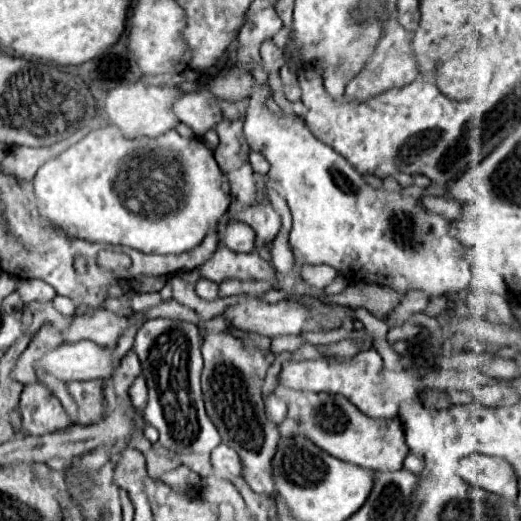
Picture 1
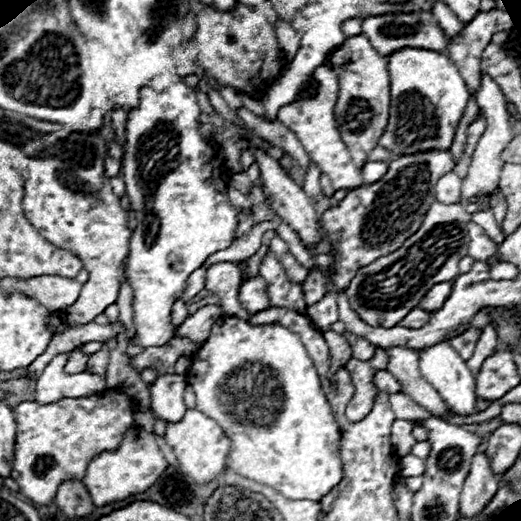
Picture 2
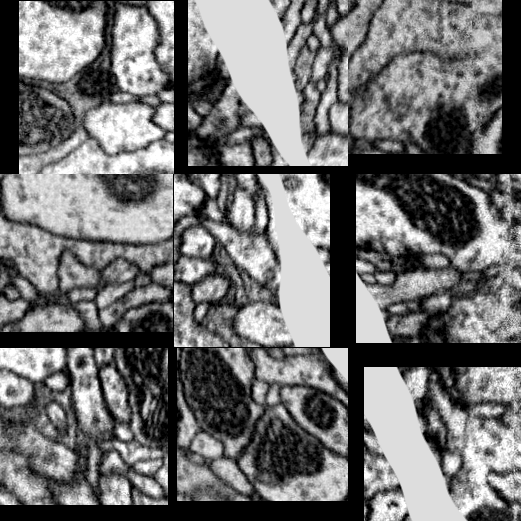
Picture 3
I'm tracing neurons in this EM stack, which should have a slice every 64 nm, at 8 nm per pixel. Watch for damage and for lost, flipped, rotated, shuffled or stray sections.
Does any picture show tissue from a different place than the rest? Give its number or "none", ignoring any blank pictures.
none

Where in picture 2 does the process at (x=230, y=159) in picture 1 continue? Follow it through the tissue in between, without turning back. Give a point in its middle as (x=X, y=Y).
(x=163, y=357)

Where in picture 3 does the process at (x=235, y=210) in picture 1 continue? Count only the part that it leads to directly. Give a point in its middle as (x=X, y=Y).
(x=236, y=158)

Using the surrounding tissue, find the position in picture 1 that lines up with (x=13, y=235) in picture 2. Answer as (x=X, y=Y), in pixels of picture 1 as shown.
(x=410, y=62)

